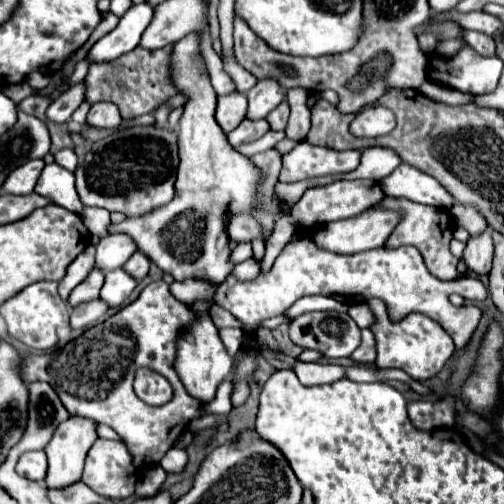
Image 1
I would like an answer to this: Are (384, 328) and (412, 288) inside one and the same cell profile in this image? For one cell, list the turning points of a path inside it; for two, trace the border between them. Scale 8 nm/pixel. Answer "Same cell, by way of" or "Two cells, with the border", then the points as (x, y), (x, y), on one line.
Two cells, with the border (367, 301), (372, 298), (384, 301), (388, 314), (394, 321), (401, 320), (411, 313), (420, 313), (437, 322)

